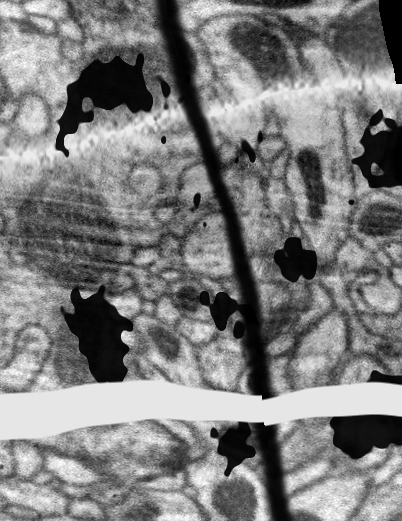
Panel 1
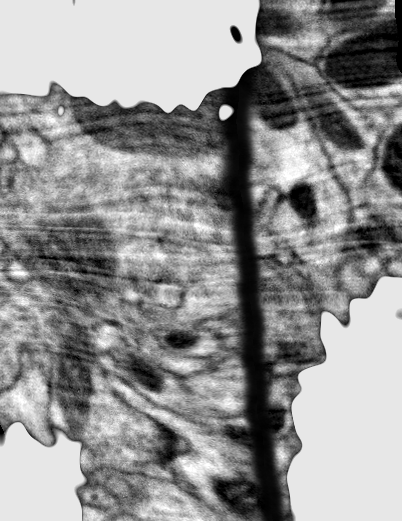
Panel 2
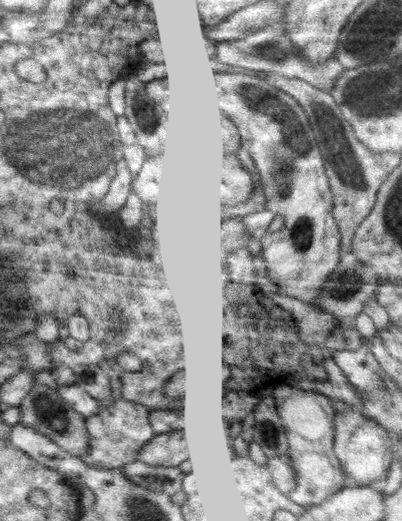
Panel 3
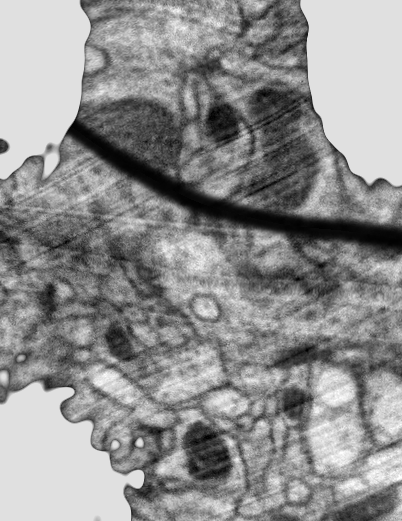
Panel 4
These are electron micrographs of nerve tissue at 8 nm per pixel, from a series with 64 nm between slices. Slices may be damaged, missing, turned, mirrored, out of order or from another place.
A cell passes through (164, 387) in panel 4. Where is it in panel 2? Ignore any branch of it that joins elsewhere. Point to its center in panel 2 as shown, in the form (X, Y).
(228, 387)

